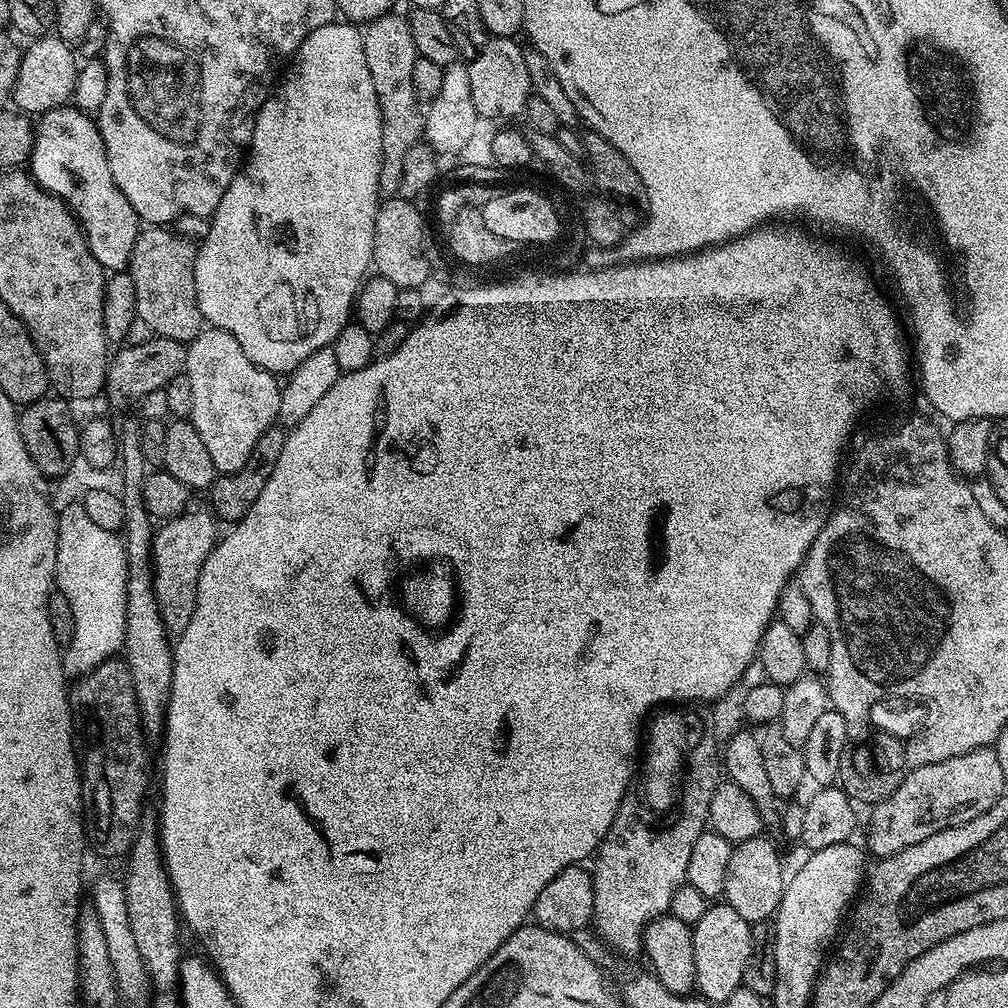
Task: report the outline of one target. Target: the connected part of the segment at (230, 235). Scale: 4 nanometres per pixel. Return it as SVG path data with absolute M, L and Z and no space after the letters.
M333 22L326 26L318 26L318 30L310 33L296 55L291 57L284 81L281 84L279 81L275 85L274 91L258 110L252 143L246 149L246 159L236 177L230 182L230 186L226 186L226 194L222 194L222 202L218 202L208 221L206 238L199 241L196 250L194 286L198 294L198 306L205 321L211 327L221 328L234 334L238 346L242 346L242 354L246 354L250 362L273 374L287 374L294 371L310 354L314 354L314 350L322 350L333 343L339 331L349 324L354 312L356 293L360 291L360 285L364 283L372 268L374 218L382 200L380 194L382 118L378 98L374 94L374 78L370 78L370 66L366 66L363 31L355 23L340 23Z

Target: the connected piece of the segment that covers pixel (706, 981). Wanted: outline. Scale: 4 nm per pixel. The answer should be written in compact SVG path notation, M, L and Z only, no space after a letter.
M716 902L708 907L706 914L702 914L696 924L691 925L691 930L694 938L696 988L703 999L712 1001L716 1006L723 1005L724 1000L730 998L730 994L734 994L734 990L738 990L744 983L746 962L752 953L752 925L726 902Z

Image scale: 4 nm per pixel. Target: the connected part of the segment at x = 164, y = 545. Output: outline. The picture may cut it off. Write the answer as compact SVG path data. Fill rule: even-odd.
M207 507L195 508L163 521L155 529L152 538L152 589L162 614L162 622L172 634L182 633L186 626L190 626L198 598L200 571L218 543L217 517Z

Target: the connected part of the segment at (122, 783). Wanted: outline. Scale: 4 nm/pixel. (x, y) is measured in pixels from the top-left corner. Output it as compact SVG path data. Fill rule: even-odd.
M113 658L103 660L97 668L90 669L86 675L79 677L68 689L68 705L72 707L72 727L74 739L78 745L78 759L80 762L80 797L84 799L84 819L86 821L86 836L90 841L90 848L100 856L127 857L136 833L140 830L140 815L146 810L144 795L148 792L148 748L144 745L146 733L143 725L140 724L140 710L136 695L134 694L134 682L130 678L130 670L123 659Z

